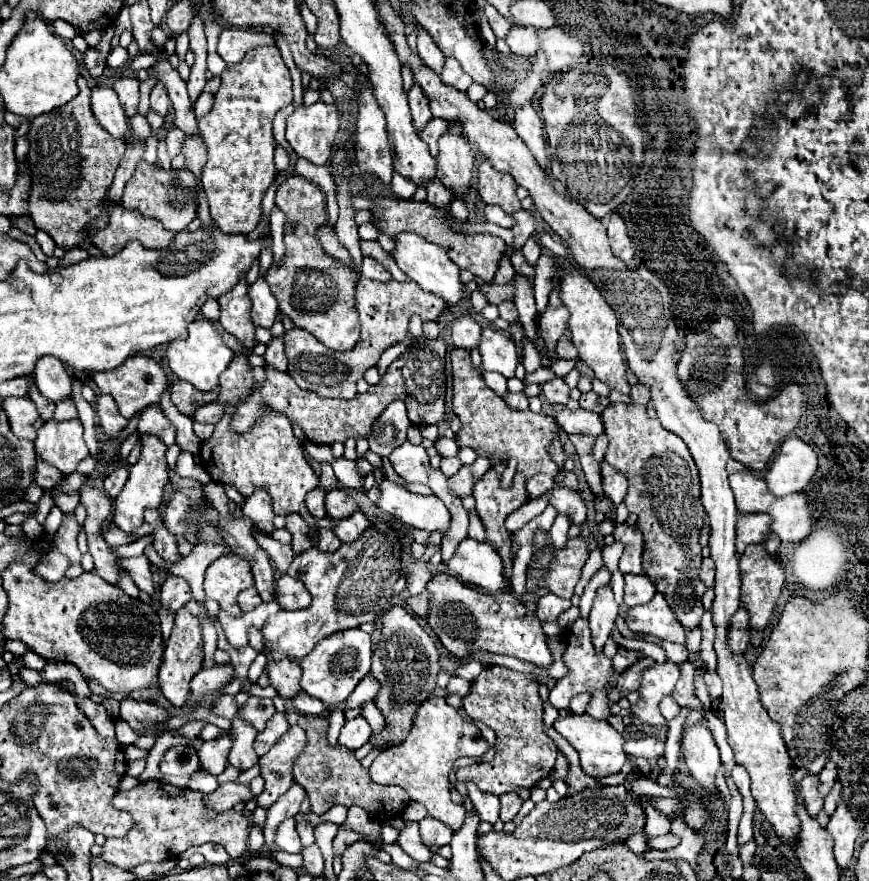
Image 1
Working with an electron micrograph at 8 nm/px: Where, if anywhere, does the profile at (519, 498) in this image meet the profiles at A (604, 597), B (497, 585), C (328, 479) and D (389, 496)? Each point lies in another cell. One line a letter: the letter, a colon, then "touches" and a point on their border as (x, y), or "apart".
A: apart
B: touches (500, 557)
C: apart
D: apart

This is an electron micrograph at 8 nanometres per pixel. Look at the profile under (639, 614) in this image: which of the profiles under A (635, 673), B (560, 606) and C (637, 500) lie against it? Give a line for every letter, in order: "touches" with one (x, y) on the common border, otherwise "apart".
A: apart
B: apart
C: touches (672, 610)

